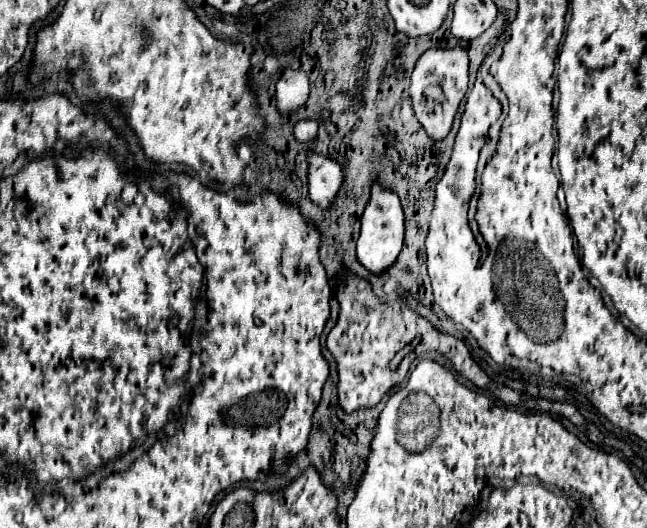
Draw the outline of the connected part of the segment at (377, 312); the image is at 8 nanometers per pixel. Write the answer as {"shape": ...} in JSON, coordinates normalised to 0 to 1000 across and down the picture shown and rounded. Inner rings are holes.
{"shape":[[[532,517],[532,532],[535,540],[529,540],[522,555],[526,600],[504,638],[504,657],[522,691],[526,767],[535,782],[544,782],[556,771],[584,767],[606,733],[615,733],[643,680],[640,650],[658,638],[674,642],[674,623],[665,608],[640,593],[628,570],[612,570],[606,581],[587,574],[563,528]],[[615,669],[618,684],[606,691]]]}

